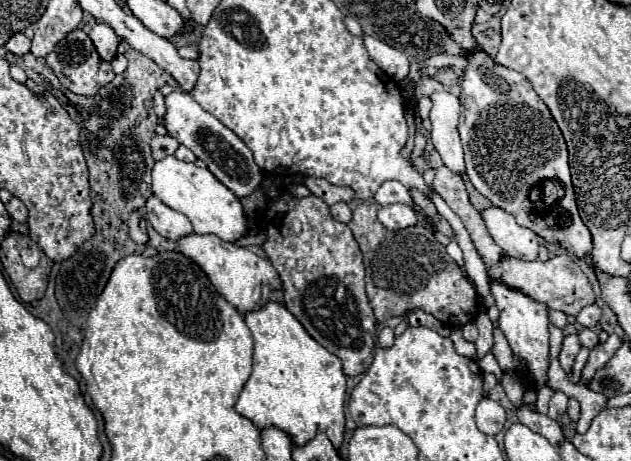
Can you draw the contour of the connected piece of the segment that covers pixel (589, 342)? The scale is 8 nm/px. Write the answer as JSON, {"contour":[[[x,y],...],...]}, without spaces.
{"contour":[[[583,328],[581,332],[579,332],[579,340],[581,340],[581,344],[585,346],[585,348],[595,348],[597,344],[599,344],[599,338],[597,338],[597,334],[593,332],[593,330],[589,330],[589,328]]]}

